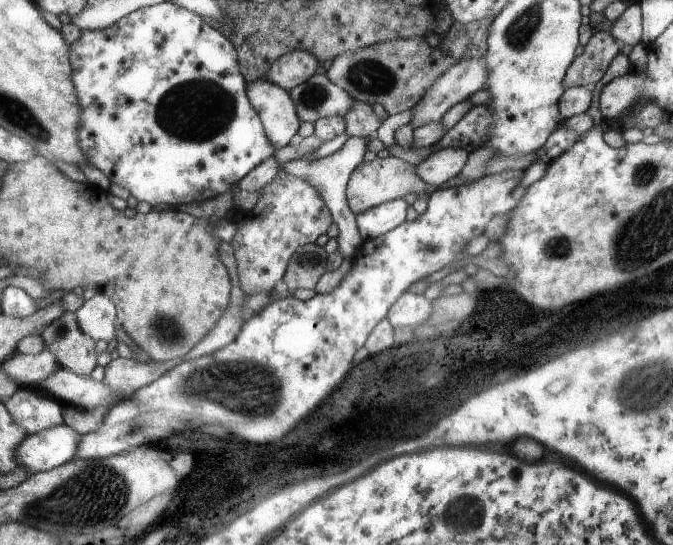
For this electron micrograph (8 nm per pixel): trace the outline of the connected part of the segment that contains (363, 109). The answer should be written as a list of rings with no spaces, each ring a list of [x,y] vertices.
[[[355,100],[343,118],[346,122],[344,132],[349,137],[366,137],[371,133],[375,134],[382,122],[382,118],[376,117],[371,105]]]

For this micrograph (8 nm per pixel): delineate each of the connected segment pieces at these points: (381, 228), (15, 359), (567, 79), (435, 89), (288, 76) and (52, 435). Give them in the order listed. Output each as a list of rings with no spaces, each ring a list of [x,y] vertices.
[[[399,197],[356,214],[356,227],[362,240],[375,238],[401,224],[405,220],[405,208],[407,204]]]
[[[43,349],[38,355],[20,353],[2,362],[2,369],[16,381],[19,388],[29,388],[58,368],[58,362],[47,349]]]
[[[593,33],[585,44],[583,53],[574,58],[567,67],[561,86],[566,89],[583,85],[591,89],[623,45],[620,40],[612,37],[611,33]]]
[[[471,57],[461,59],[455,65],[445,70],[443,74],[433,81],[433,84],[425,92],[424,96],[416,102],[415,111],[412,113],[410,121],[415,129],[419,128],[427,121],[439,121],[443,113],[451,108],[456,102],[467,99],[473,92],[480,90],[486,84],[485,61],[482,57]]]
[[[289,51],[268,66],[263,78],[289,91],[305,82],[315,72],[318,64],[318,60],[308,52]]]
[[[65,424],[52,426],[51,428],[40,430],[34,435],[29,435],[16,448],[15,456],[18,466],[26,469],[27,475],[29,475],[38,473],[39,471],[48,471],[59,466],[61,463],[66,463],[75,454],[78,442],[82,436],[76,430],[69,428]]]

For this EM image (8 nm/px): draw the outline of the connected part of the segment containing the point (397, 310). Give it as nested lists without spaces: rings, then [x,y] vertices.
[[[405,291],[397,297],[395,304],[388,308],[385,318],[392,327],[419,325],[432,314],[430,302],[423,295]]]

